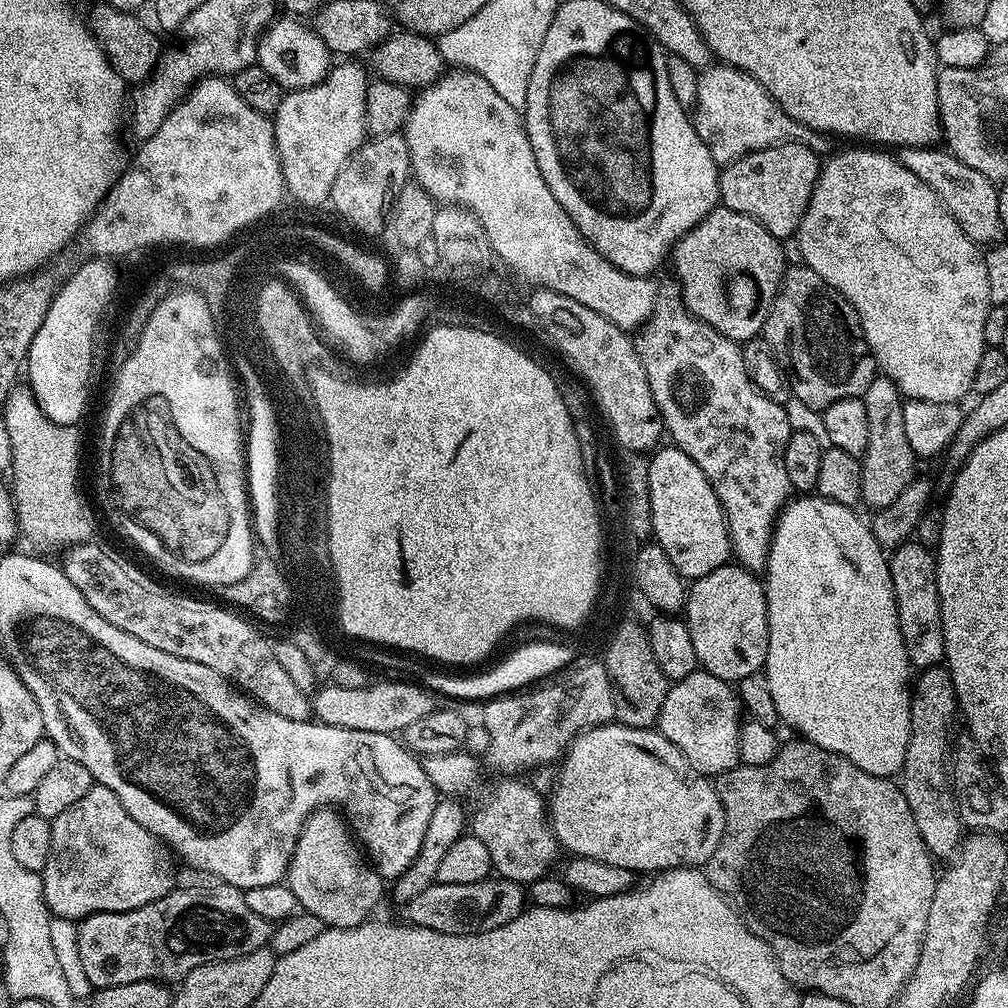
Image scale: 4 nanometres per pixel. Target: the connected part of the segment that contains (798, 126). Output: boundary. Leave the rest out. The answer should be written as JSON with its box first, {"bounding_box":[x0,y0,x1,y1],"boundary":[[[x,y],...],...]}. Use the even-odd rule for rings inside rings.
{"bounding_box":[694,62,833,166],"boundary":[[[720,62],[703,69],[698,77],[694,123],[697,134],[702,142],[706,142],[717,166],[733,164],[759,148],[769,148],[775,144],[801,144],[817,154],[833,151],[833,137],[827,132],[815,132],[813,128],[790,118],[790,114],[778,106],[776,99],[741,68]]]}

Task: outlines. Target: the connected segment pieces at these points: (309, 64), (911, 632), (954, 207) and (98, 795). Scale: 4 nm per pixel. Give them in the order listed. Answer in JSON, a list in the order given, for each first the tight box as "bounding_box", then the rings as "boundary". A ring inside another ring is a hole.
[{"bounding_box":[256,19,333,90],"boundary":[[[273,19],[272,23],[264,29],[260,44],[256,48],[257,61],[262,66],[262,70],[266,70],[266,74],[270,74],[270,78],[274,78],[274,82],[278,82],[285,90],[309,88],[320,84],[333,67],[333,53],[329,52],[326,42],[307,23],[299,24],[296,21],[299,19],[288,19],[292,20]]]},{"bounding_box":[888,542,944,669],"boundary":[[[905,542],[891,549],[888,569],[896,595],[898,626],[906,642],[908,663],[913,669],[935,668],[944,659],[944,631],[936,581],[936,557],[919,542]]]},{"bounding_box":[898,146,1006,246],"boundary":[[[940,146],[902,148],[899,149],[898,159],[902,166],[906,166],[906,170],[910,170],[910,174],[922,178],[922,182],[926,182],[926,186],[930,186],[930,190],[938,194],[948,213],[959,222],[964,233],[976,245],[991,246],[1005,239],[1006,229],[998,214],[1000,194],[997,185],[987,180],[978,170],[974,170],[974,166],[966,166],[966,162]]]},{"bounding_box":[42,783,177,922],"boundary":[[[93,783],[92,788],[86,790],[85,796],[70,806],[70,810],[58,814],[58,818],[52,821],[50,858],[46,858],[42,873],[44,901],[48,903],[52,916],[77,922],[99,912],[133,912],[172,891],[177,883],[172,860],[174,861],[173,853],[159,838],[150,834],[146,826],[138,826],[138,822],[126,814],[126,806],[118,802],[118,794],[114,794],[114,790]]]}]

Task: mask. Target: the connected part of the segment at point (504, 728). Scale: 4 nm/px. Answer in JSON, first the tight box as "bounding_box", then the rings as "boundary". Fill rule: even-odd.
{"bounding_box":[482,665,616,774],"boundary":[[[589,665],[588,668],[575,669],[566,680],[554,686],[546,683],[544,690],[527,687],[515,694],[505,694],[489,699],[483,705],[482,722],[490,730],[490,748],[486,757],[500,771],[500,774],[516,774],[519,768],[535,770],[551,765],[563,757],[567,747],[584,731],[585,728],[597,728],[600,724],[611,724],[616,720],[616,693],[612,690],[612,680],[608,671]]]}

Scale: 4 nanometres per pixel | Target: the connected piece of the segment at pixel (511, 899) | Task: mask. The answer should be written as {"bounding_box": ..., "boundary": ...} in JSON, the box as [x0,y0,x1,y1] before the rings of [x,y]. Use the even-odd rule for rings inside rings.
{"bounding_box":[403,878,526,936],"boundary":[[[499,878],[461,884],[434,882],[426,886],[418,898],[406,901],[403,908],[403,919],[414,928],[438,930],[438,934],[455,936],[482,934],[486,930],[498,930],[498,926],[506,926],[506,922],[514,922],[514,918],[526,911],[526,888],[525,885],[515,884],[513,880]]]}

